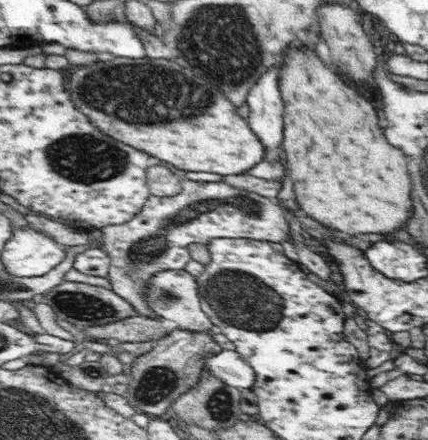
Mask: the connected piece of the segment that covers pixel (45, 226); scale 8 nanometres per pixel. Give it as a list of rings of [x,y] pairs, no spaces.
[[[25,214],[24,217],[28,221],[29,227],[51,236],[65,248],[89,243],[86,232],[74,230],[74,228],[62,224],[60,221],[55,221],[49,216]]]

